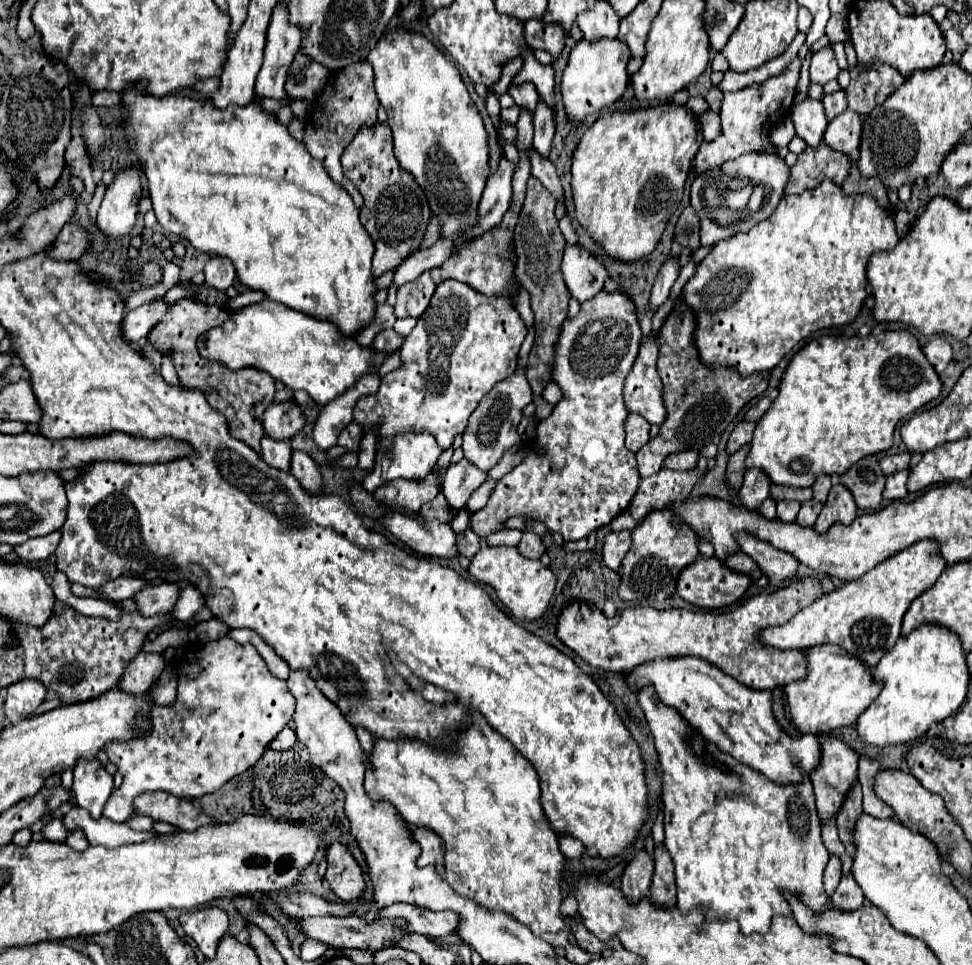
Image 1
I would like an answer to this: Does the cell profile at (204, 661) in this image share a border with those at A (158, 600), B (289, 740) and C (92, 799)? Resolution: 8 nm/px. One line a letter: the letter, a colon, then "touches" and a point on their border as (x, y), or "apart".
A: apart
B: touches (277, 734)
C: touches (105, 802)

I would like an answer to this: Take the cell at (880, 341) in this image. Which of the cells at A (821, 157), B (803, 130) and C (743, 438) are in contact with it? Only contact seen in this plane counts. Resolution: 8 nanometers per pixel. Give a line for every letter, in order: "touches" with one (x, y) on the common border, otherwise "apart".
A: apart
B: apart
C: touches (752, 433)

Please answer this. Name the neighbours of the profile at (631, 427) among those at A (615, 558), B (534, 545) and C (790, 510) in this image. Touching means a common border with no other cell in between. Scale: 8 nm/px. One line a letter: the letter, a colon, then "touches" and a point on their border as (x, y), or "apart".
A: apart
B: apart
C: apart

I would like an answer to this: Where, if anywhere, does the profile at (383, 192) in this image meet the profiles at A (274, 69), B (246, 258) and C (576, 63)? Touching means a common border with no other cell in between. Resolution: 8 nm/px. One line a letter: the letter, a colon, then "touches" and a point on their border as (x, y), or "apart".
A: apart
B: touches (372, 242)
C: apart

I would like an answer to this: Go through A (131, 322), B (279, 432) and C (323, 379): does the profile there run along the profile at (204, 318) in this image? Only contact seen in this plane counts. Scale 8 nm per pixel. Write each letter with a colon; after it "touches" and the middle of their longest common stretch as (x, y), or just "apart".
A: touches (159, 322)
B: touches (262, 418)
C: touches (221, 362)

